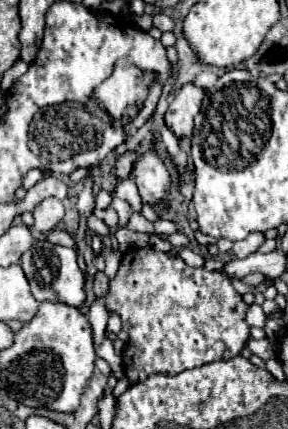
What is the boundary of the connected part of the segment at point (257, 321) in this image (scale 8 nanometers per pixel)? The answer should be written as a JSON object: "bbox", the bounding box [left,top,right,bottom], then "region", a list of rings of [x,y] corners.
{"bbox":[247,305,267,327],"region":[[[251,305],[249,311],[247,311],[247,323],[253,325],[253,327],[263,327],[265,325],[265,319],[267,315],[263,313],[261,305]]]}

